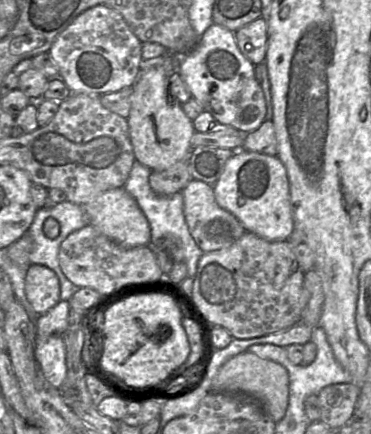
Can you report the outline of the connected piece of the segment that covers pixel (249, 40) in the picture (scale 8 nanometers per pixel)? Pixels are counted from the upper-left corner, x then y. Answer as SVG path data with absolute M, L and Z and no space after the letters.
M262 18L240 28L235 34L241 53L254 65L265 61L267 51L267 22Z

